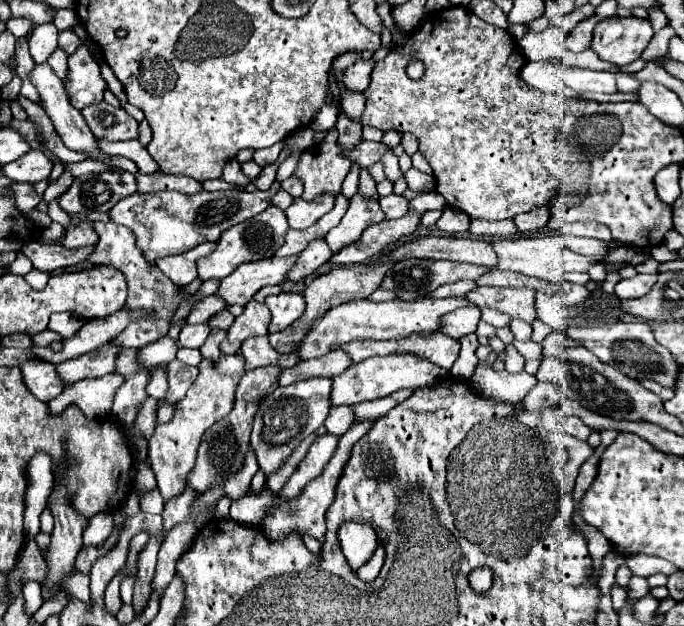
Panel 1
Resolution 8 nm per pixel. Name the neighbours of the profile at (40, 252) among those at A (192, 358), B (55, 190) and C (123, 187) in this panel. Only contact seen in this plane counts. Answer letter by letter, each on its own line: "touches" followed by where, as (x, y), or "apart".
A: apart
B: apart
C: apart

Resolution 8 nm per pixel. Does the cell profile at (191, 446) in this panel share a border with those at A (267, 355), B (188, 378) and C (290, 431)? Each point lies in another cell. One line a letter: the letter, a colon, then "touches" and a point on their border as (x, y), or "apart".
A: touches (243, 361)
B: touches (190, 386)
C: apart

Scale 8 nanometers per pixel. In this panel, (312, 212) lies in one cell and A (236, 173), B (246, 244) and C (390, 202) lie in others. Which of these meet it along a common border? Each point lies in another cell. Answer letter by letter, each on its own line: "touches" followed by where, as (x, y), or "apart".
A: apart
B: touches (286, 219)
C: apart

